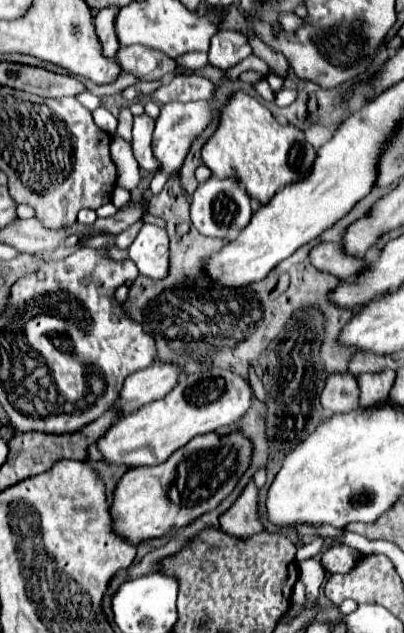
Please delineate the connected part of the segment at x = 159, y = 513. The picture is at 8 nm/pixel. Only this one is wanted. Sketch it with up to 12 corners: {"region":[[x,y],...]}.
{"region":[[195,437],[129,469],[109,509],[131,545],[215,509],[249,469],[251,439]]}

